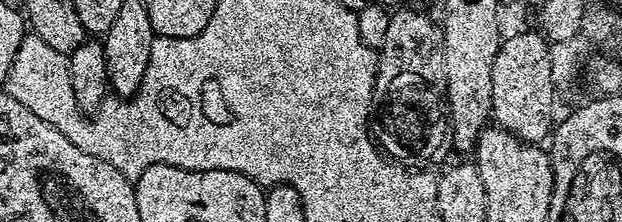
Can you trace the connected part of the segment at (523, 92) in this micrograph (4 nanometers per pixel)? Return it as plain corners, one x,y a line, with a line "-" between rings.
541,32
514,33
503,40
496,63
492,63
492,121
524,143
542,143
556,124
550,44

